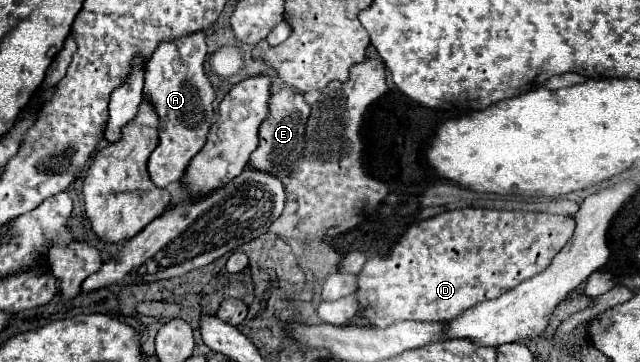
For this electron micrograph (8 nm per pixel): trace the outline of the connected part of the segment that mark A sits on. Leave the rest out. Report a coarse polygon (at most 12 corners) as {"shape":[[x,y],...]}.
{"shape":[[204,34],[162,42],[144,98],[160,118],[148,158],[178,182],[214,124]]}

